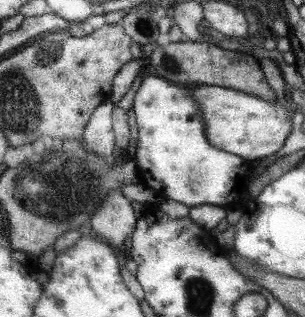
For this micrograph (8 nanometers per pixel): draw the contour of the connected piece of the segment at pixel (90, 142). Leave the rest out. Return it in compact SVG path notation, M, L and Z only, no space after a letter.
M112 101L100 104L91 114L91 121L84 131L84 148L88 152L96 152L104 156L108 164L115 164L114 148L116 148L115 134L112 127L114 104Z

